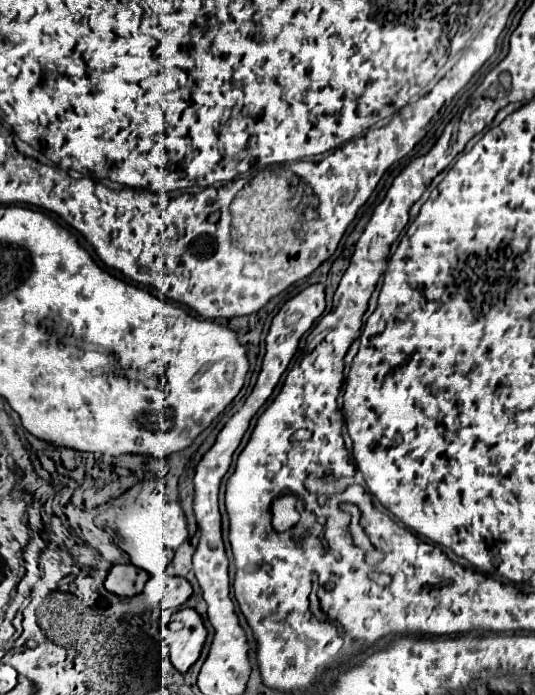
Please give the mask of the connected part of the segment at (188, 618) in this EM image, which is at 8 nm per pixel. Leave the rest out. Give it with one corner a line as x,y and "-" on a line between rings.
180,609
172,615
172,619
182,621
182,631
170,631
164,629
164,639
170,649
170,661
180,671
186,673
190,665
196,663
200,657
200,651
206,641
206,627
202,623
202,617
194,609

